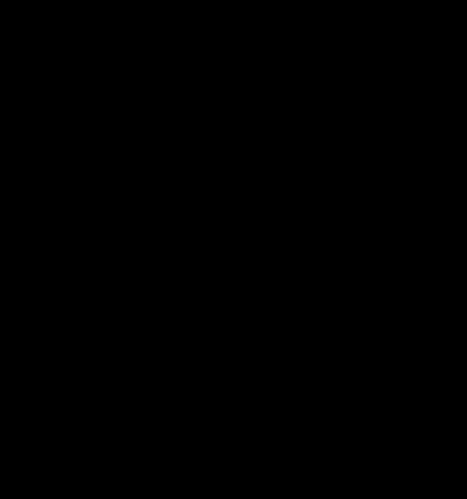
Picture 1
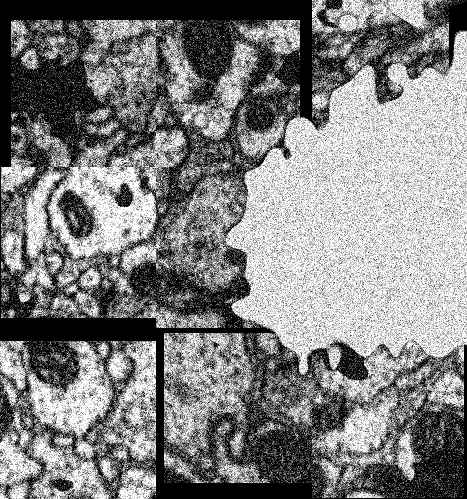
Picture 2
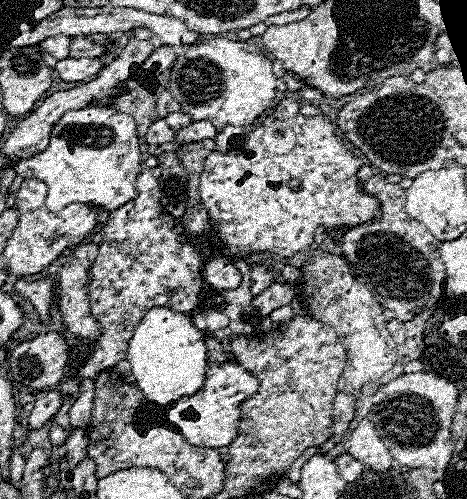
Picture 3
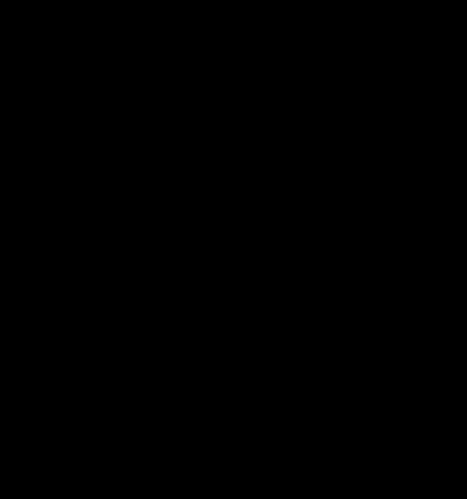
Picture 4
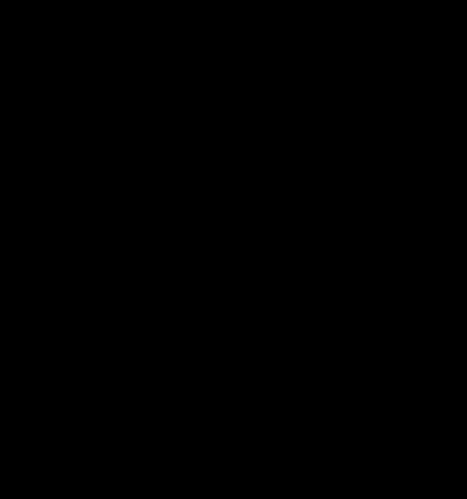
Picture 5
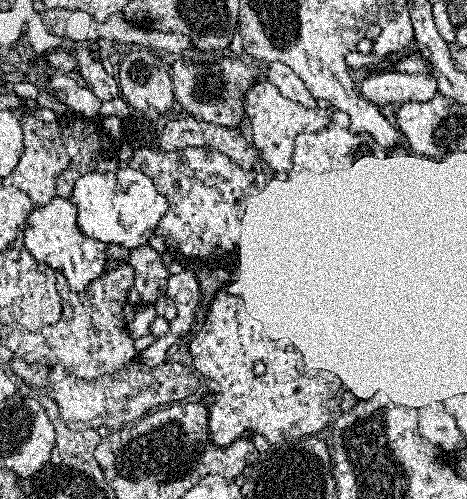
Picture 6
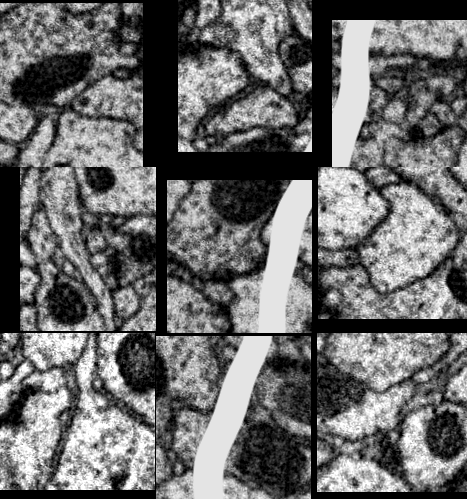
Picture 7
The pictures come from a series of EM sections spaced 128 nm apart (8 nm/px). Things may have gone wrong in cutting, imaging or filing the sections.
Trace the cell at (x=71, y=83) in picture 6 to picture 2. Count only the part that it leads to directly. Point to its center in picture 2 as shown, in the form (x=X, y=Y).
(x=319, y=102)

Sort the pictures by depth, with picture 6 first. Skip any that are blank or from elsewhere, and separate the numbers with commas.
6, 3, 2, 7

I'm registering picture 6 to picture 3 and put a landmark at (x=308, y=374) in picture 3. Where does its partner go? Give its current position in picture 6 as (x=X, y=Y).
(x=74, y=340)

